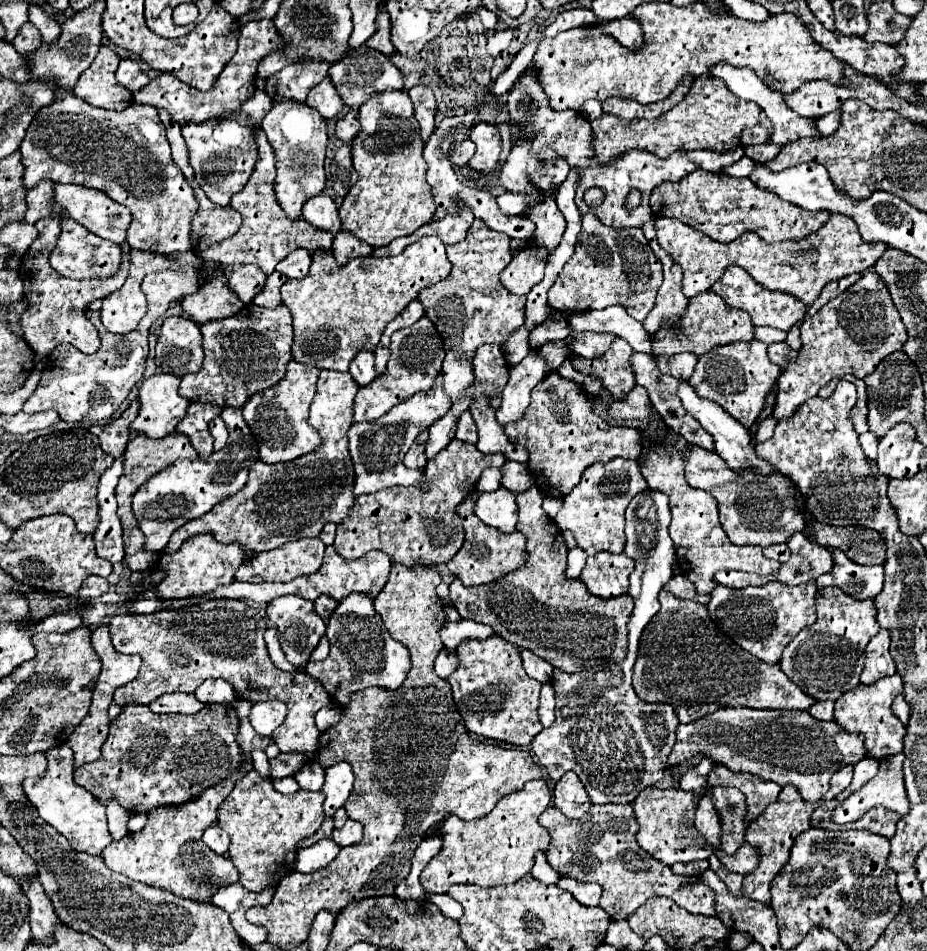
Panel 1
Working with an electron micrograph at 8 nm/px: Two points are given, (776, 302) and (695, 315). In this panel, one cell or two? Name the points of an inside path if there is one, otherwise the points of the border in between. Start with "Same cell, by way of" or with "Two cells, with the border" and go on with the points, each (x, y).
Two cells, with the border (710, 290), (712, 293), (717, 293), (722, 297), (730, 307), (746, 311), (751, 317), (753, 326)

